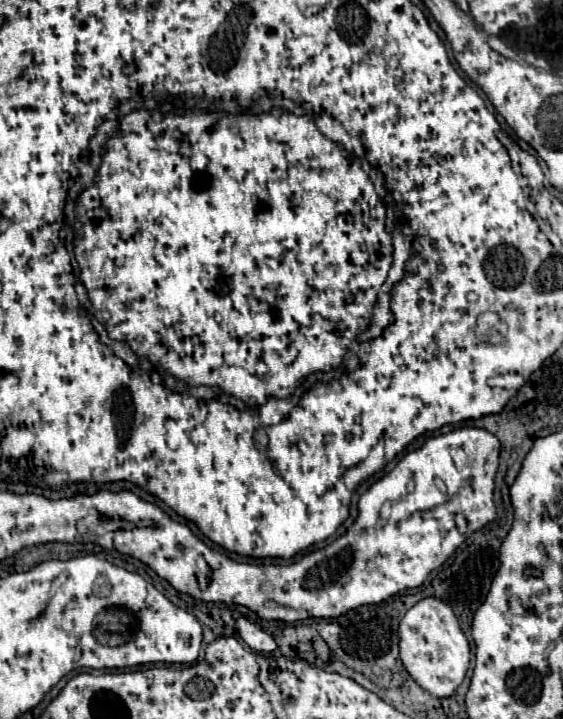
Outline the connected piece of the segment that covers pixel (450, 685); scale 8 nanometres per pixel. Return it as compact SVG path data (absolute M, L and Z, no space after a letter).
M425 598L417 602L399 622L399 658L409 676L429 694L449 698L463 682L469 668L469 644L459 628L453 610L439 598Z

